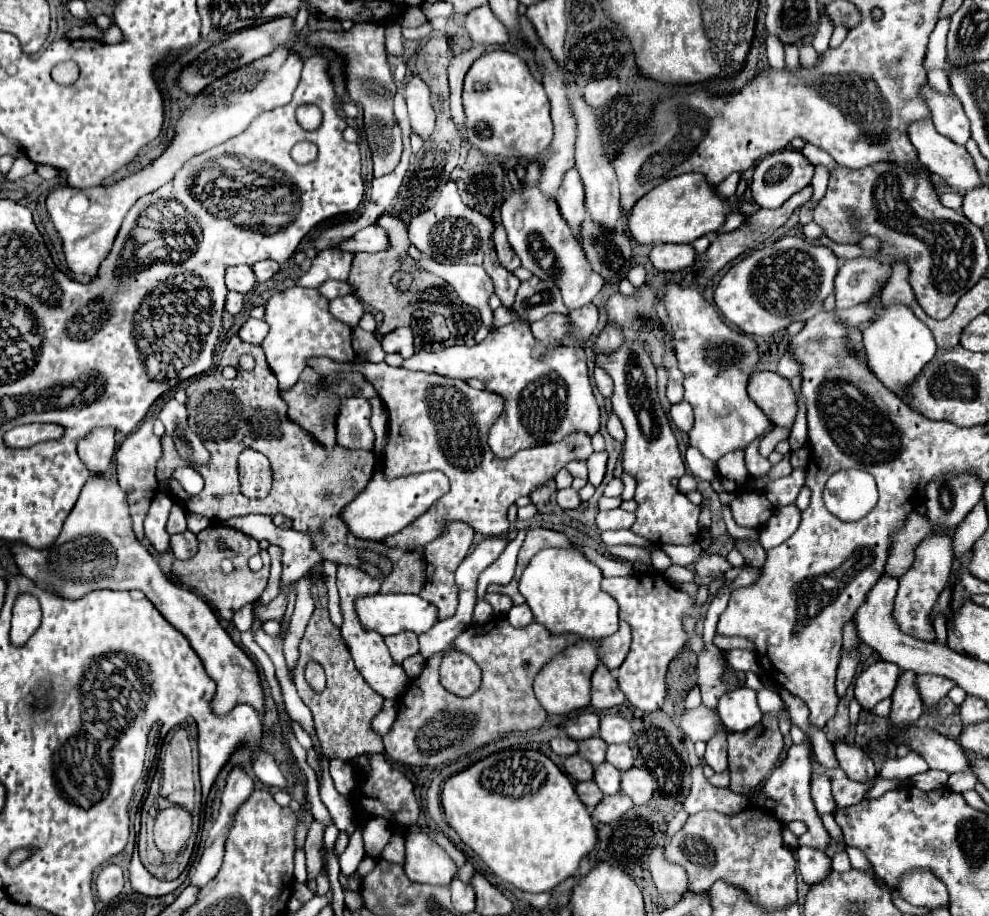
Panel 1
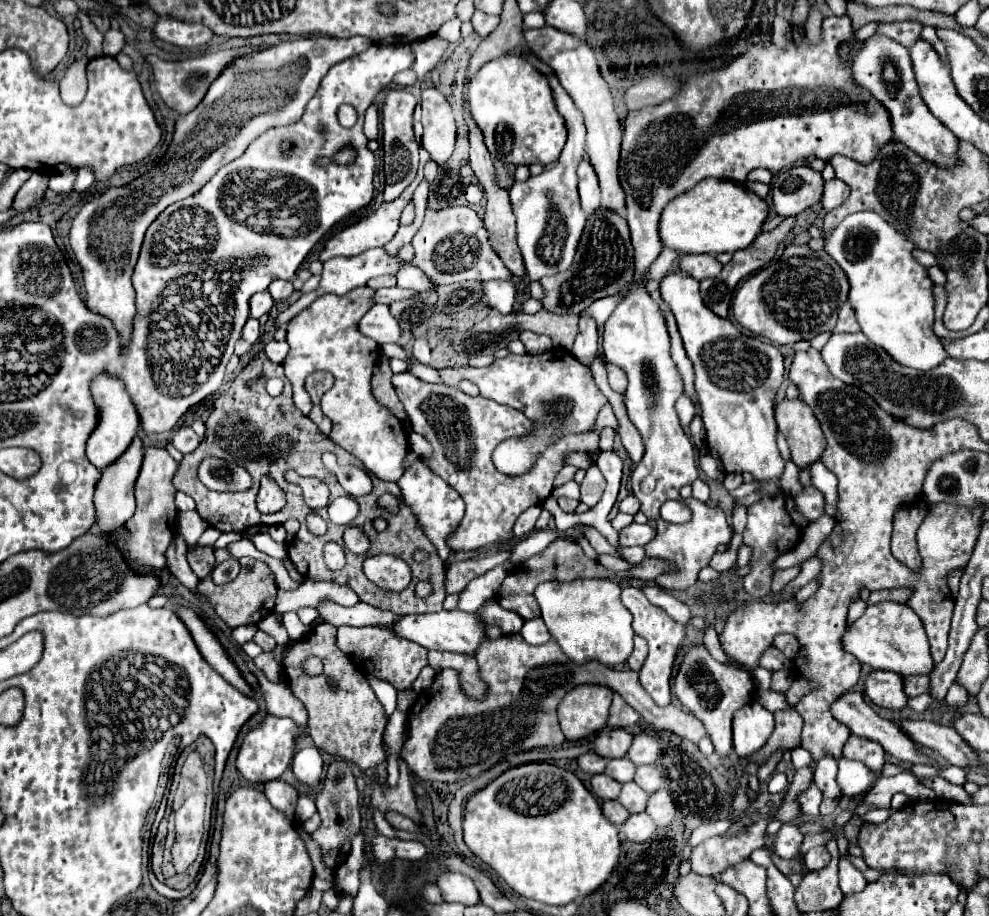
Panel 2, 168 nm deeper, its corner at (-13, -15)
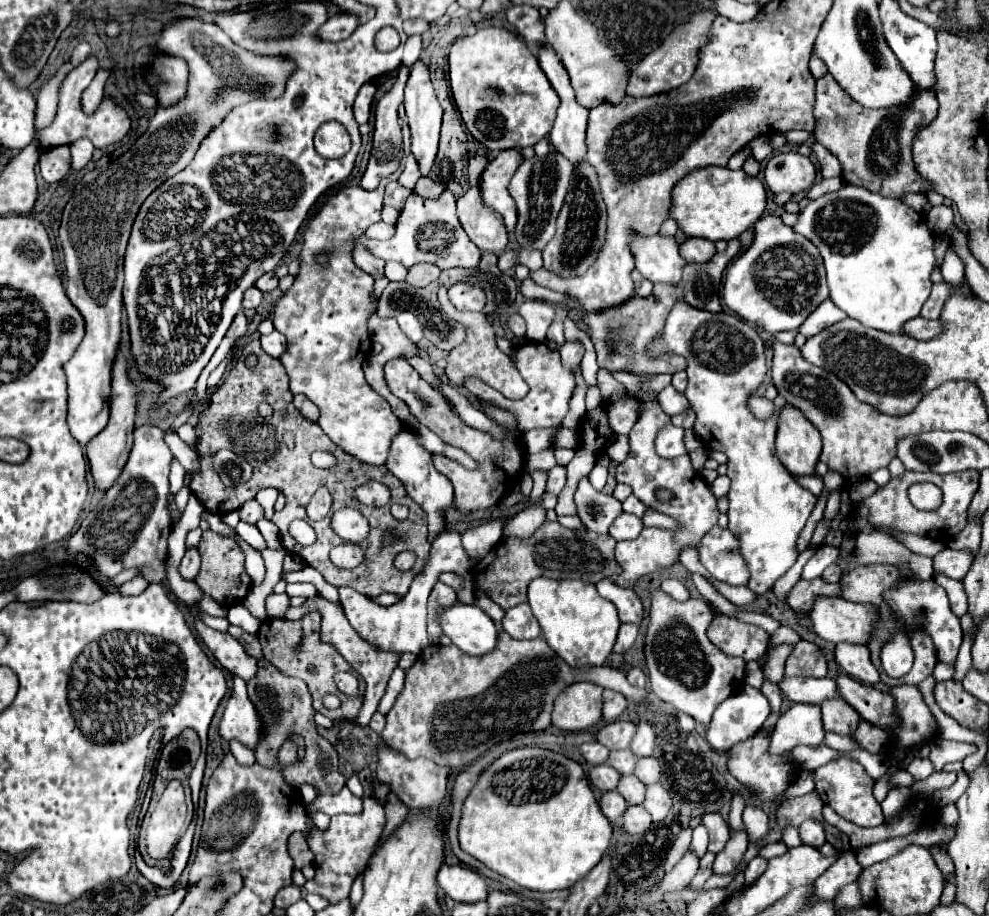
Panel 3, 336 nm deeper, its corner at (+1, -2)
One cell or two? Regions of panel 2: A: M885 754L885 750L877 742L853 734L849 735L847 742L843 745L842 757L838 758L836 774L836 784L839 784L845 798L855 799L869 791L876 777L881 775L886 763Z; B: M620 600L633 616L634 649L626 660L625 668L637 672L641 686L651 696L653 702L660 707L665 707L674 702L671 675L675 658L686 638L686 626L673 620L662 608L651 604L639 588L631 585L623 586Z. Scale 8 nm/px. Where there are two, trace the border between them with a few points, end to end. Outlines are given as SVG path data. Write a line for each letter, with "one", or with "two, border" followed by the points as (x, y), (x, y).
A: two, border (841, 758), (861, 761), (877, 775)
B: two, border (634, 635), (641, 637), (647, 645), (647, 654), (638, 672)

